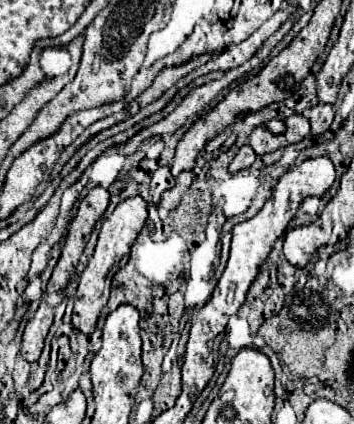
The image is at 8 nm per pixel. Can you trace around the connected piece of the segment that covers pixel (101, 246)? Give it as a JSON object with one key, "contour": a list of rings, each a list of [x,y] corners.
{"contour":[[[131,197],[121,201],[115,211],[111,213],[111,217],[107,217],[101,225],[99,231],[99,239],[97,239],[97,247],[93,257],[89,259],[89,265],[85,267],[85,271],[81,273],[79,279],[79,291],[75,297],[75,309],[73,309],[73,325],[83,331],[83,333],[93,333],[97,319],[103,311],[103,307],[107,305],[109,299],[109,289],[111,289],[111,279],[113,275],[129,261],[129,251],[131,245],[135,243],[139,231],[143,229],[147,219],[147,203],[143,197]]]}

